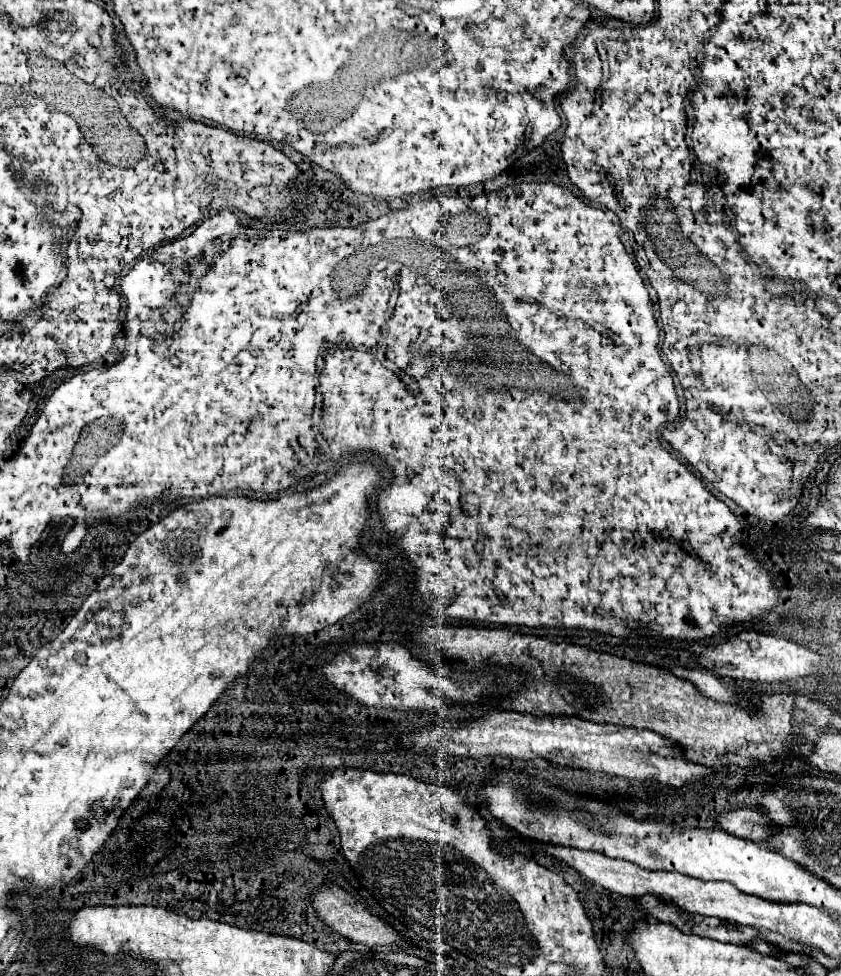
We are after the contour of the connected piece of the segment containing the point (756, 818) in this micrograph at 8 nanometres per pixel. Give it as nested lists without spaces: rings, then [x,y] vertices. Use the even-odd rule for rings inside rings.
[[[733,809],[721,813],[717,817],[717,825],[735,837],[743,837],[755,843],[761,843],[769,831],[767,817],[753,809]]]

